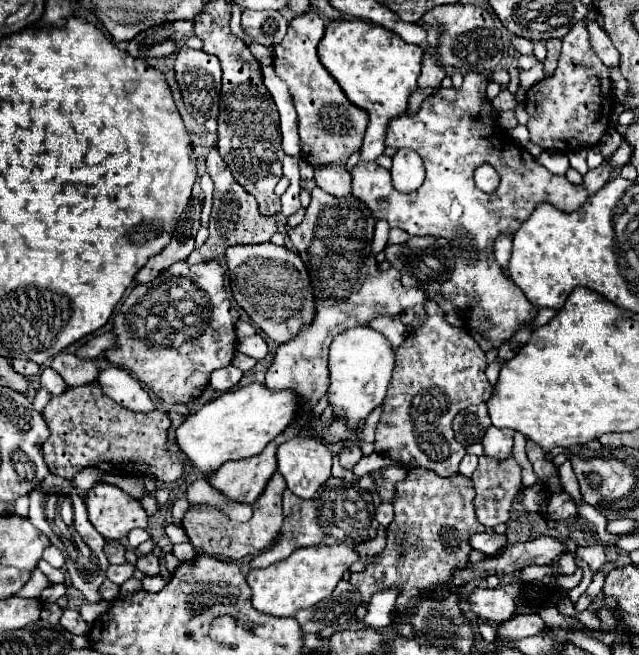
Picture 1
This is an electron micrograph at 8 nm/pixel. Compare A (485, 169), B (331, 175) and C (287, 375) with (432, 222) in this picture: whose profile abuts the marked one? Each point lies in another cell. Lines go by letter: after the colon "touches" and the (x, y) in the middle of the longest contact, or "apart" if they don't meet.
A: touches (497, 174)
B: touches (351, 182)
C: touches (365, 204)

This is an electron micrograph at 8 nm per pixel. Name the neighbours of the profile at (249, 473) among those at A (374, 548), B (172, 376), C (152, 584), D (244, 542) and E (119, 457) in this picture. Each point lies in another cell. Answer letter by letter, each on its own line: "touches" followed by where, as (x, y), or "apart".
A: apart
B: apart
C: apart
D: touches (264, 488)
E: apart

